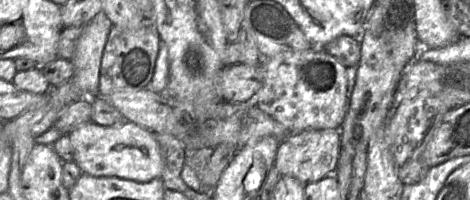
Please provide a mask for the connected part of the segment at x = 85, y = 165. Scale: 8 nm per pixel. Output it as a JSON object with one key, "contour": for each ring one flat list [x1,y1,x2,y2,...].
{"contour":[[93,121,80,124,69,133,73,161,81,172,94,177,118,177,136,182,161,178,163,158,153,133,131,121,102,126]]}

